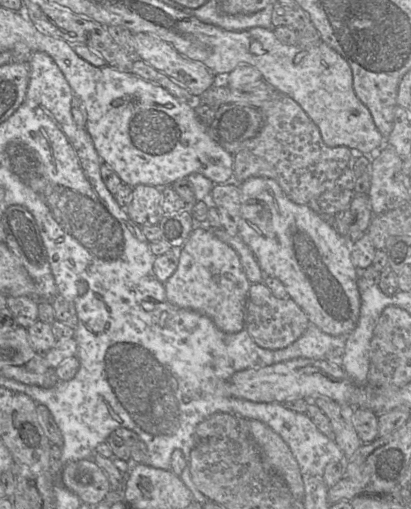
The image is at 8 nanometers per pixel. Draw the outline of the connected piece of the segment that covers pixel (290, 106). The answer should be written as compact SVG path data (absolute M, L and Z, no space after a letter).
M273 90L272 97L258 109L263 114L263 126L256 136L245 140L233 155L233 179L230 182L240 184L251 177L270 178L281 186L292 202L300 205L308 205L310 200L316 200L322 193L331 190L354 158L353 150L346 146L327 146L317 125L295 100L285 94Z

